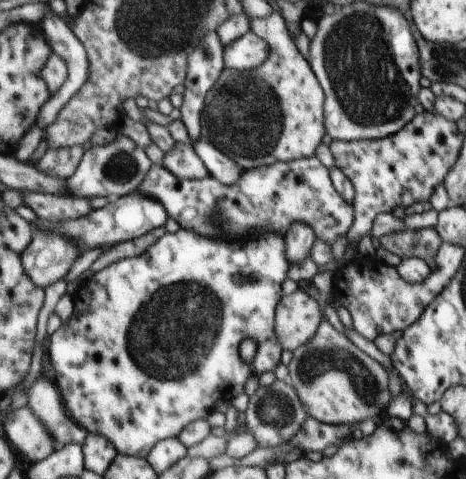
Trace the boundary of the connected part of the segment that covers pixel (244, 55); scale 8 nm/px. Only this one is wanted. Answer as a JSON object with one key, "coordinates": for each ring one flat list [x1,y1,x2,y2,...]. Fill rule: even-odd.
{"coordinates":[[250,30,224,48,224,66,240,71,255,70,269,54,267,41]]}

